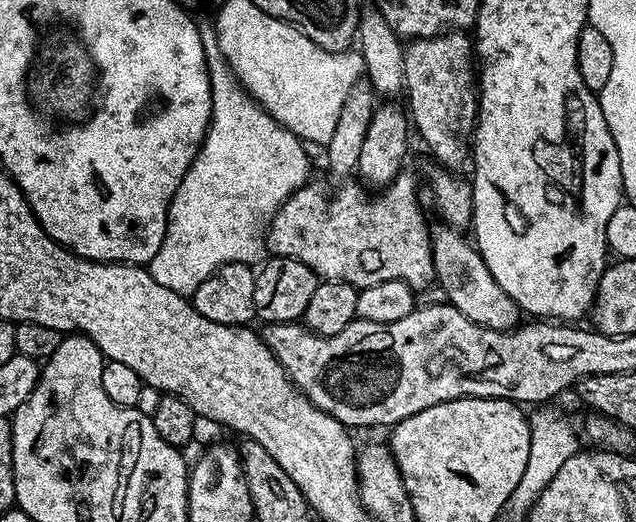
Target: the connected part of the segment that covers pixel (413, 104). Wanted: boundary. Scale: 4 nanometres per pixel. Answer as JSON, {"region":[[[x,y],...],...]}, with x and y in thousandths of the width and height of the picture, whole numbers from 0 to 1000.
{"region":[[[708,57],[697,65],[686,65],[682,73],[651,73],[637,88],[637,113],[634,115],[634,130],[637,132],[637,170],[634,174],[635,186],[643,186],[643,203],[640,201],[640,218],[646,228],[648,247],[659,262],[668,270],[668,280],[695,310],[695,320],[712,322],[706,318],[725,318],[733,316],[734,297],[741,287],[741,266],[747,247],[747,236],[750,232],[750,215],[753,209],[753,157],[747,148],[747,88],[741,79],[736,63],[723,57]]]}

